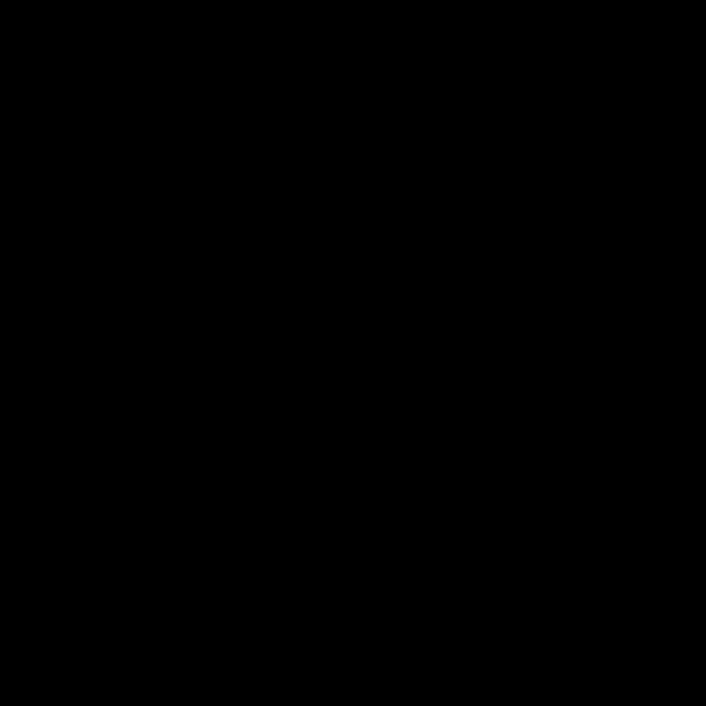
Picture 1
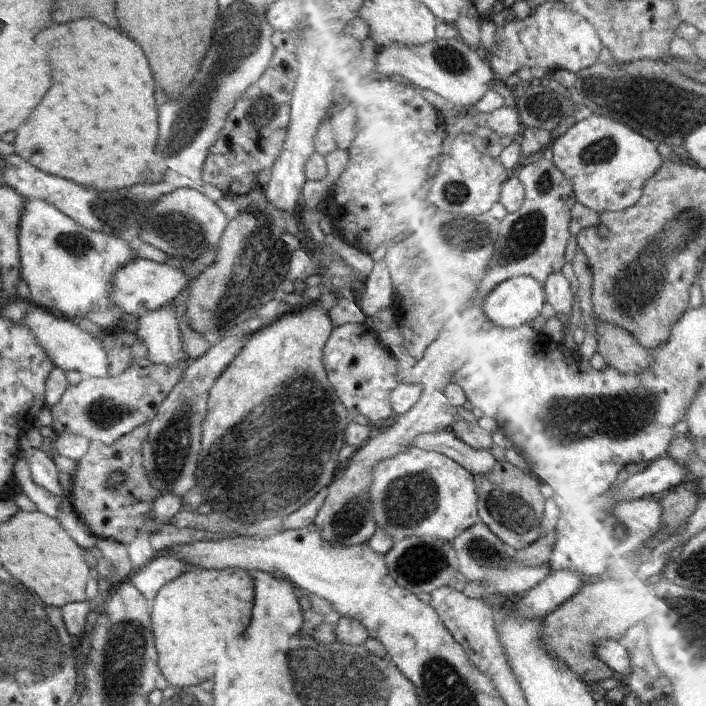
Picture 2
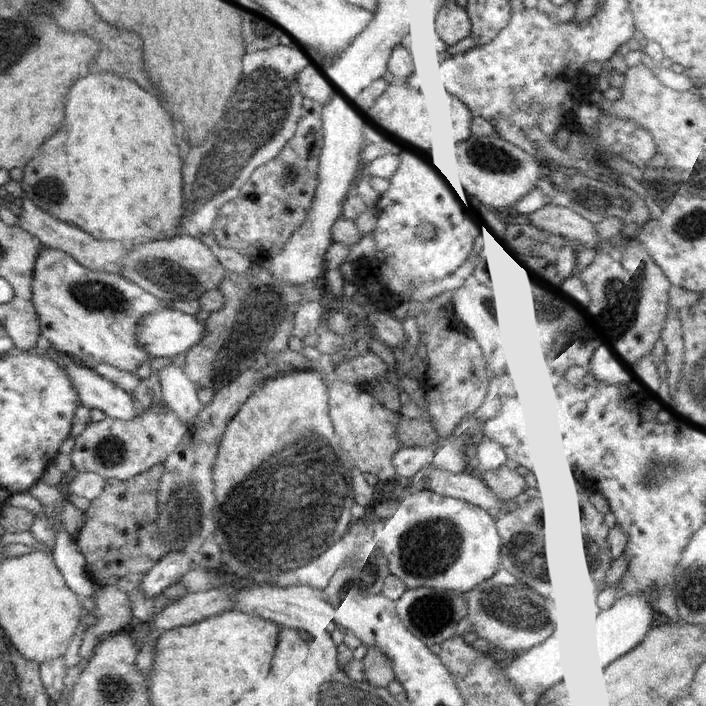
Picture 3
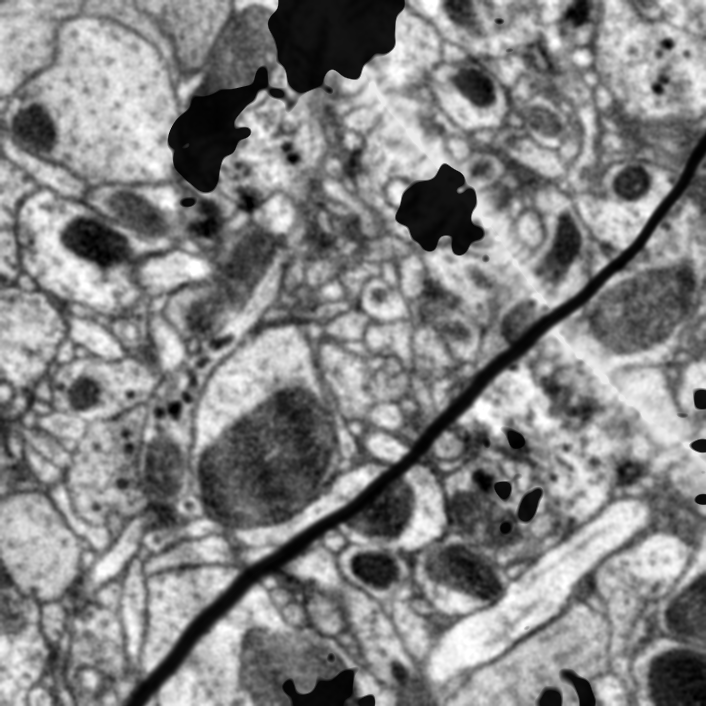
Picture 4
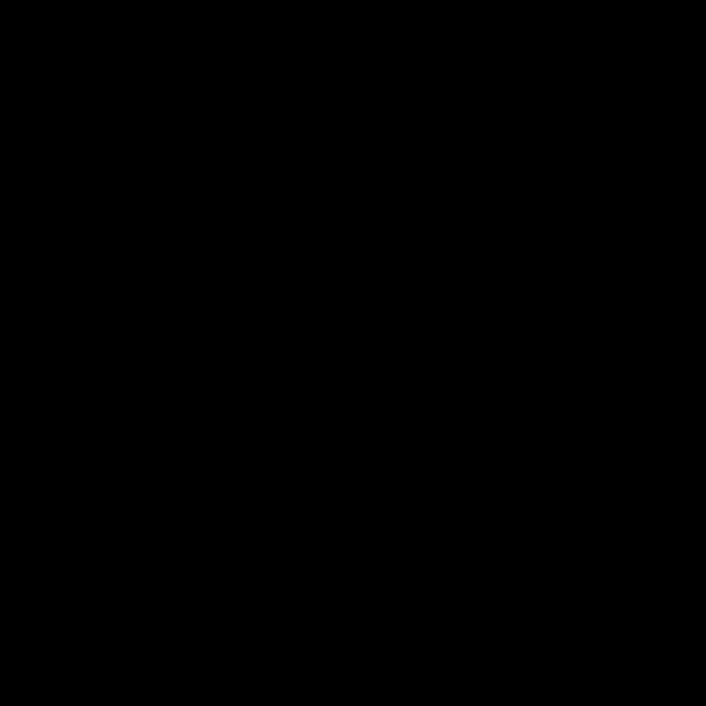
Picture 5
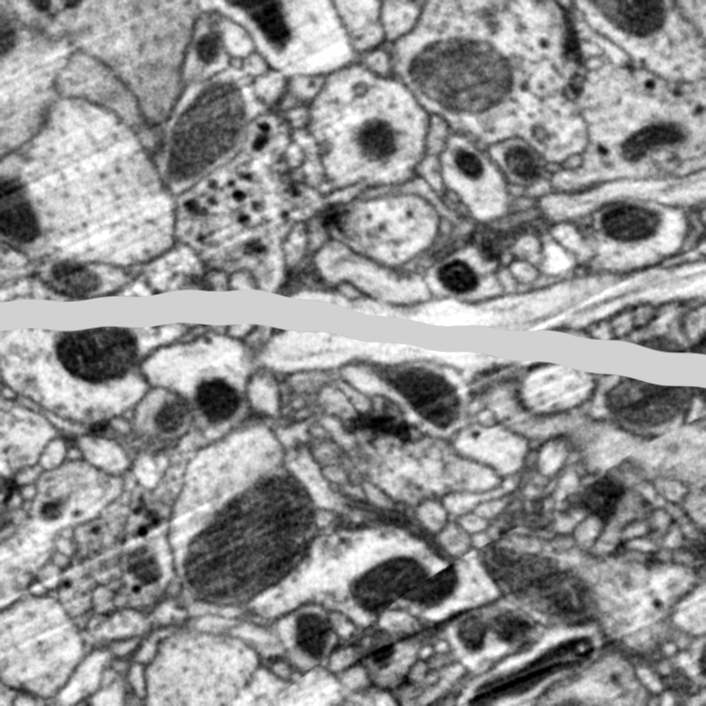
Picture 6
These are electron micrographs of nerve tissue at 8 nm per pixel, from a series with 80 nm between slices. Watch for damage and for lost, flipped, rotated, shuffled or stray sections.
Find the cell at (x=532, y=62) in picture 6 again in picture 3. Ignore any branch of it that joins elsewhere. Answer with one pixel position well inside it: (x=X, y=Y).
(x=532, y=63)

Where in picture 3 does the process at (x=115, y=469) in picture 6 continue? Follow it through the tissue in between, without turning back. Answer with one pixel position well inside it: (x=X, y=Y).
(x=94, y=392)

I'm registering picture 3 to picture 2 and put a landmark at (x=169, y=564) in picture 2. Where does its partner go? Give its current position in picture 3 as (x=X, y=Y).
(x=179, y=612)

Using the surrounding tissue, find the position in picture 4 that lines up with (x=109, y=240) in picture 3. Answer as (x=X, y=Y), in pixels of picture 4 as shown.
(x=95, y=178)

